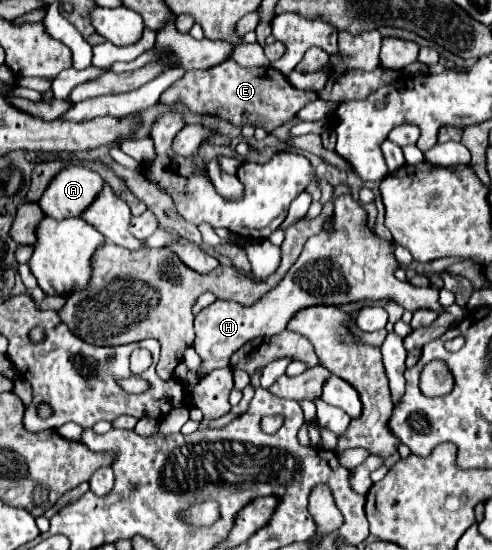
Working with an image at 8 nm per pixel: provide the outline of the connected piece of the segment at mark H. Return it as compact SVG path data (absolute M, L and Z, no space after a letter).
M340 196L334 206L336 232L320 232L316 236L310 236L296 264L286 272L278 286L262 296L262 300L256 300L250 306L242 306L232 300L216 300L196 316L194 350L200 356L202 364L196 372L188 370L186 378L182 378L188 394L194 390L194 384L198 384L202 376L206 376L206 372L230 366L232 354L246 342L254 338L270 338L282 332L288 320L306 306L342 306L356 300L394 300L410 312L418 308L430 308L436 312L444 310L438 304L438 290L418 288L394 276L394 272L398 270L394 244L384 242L374 232L370 232L370 228L366 228L366 210L360 202L354 202L352 196Z

